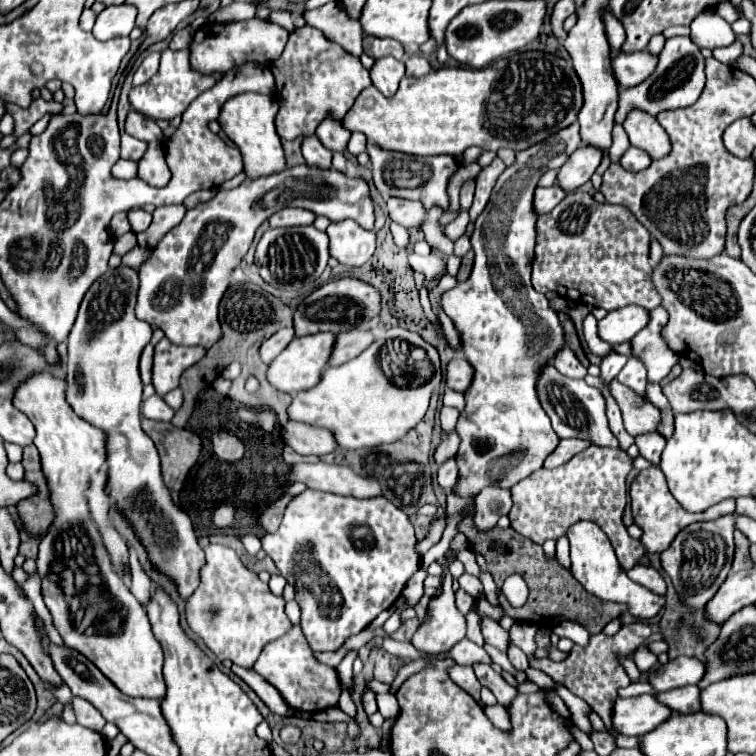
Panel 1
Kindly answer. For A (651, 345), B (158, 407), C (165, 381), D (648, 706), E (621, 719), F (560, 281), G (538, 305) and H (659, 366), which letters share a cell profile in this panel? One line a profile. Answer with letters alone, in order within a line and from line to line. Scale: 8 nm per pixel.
A H
B
C
D E
F
G

